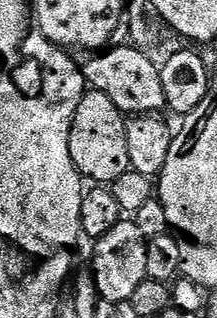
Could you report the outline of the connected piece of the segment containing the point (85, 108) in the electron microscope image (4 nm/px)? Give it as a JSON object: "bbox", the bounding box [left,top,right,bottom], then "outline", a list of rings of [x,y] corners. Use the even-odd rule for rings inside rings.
{"bbox":[69,88,131,183],"outline":[[[88,88],[81,103],[77,103],[77,115],[73,115],[73,127],[69,135],[69,155],[77,171],[88,182],[110,183],[121,179],[131,169],[129,143],[127,142],[128,118],[101,91]]]}

